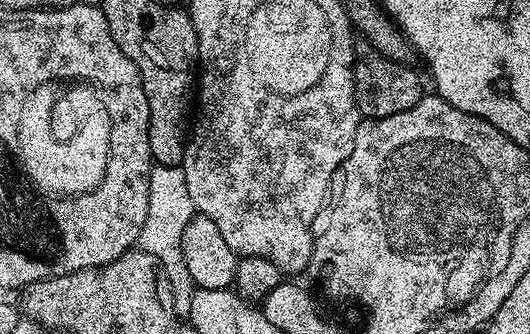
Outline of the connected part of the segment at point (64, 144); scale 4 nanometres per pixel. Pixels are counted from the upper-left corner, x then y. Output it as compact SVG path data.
M50 82L34 89L24 101L17 143L23 174L39 192L52 197L90 193L107 171L111 116L95 88L84 83Z

